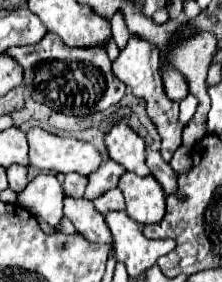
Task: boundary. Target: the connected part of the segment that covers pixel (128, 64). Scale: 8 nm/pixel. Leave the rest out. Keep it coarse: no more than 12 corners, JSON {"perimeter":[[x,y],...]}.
{"perimeter":[[131,36],[113,74],[147,102],[161,156],[181,146],[179,104],[163,92],[161,50]]}

